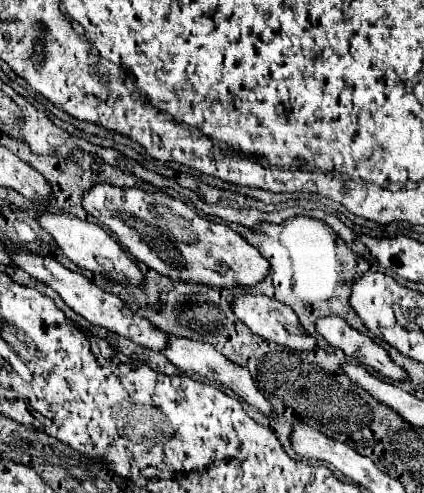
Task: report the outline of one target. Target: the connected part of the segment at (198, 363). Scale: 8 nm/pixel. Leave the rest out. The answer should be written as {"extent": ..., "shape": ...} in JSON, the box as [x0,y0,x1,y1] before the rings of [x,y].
{"extent":[161,336,271,416],"shape":[[[169,336],[167,348],[163,348],[161,354],[163,354],[175,368],[179,368],[181,372],[195,372],[195,374],[201,374],[203,378],[207,378],[207,380],[211,380],[211,382],[219,382],[219,384],[231,388],[239,398],[243,398],[249,406],[257,408],[257,410],[263,412],[265,416],[271,414],[271,408],[267,406],[267,400],[265,400],[263,394],[257,390],[257,386],[255,386],[255,382],[251,380],[251,374],[247,372],[247,368],[241,368],[241,366],[233,364],[231,360],[227,360],[227,358],[225,358],[221,352],[217,352],[211,344],[195,342],[195,340],[181,338],[181,336]]]}

